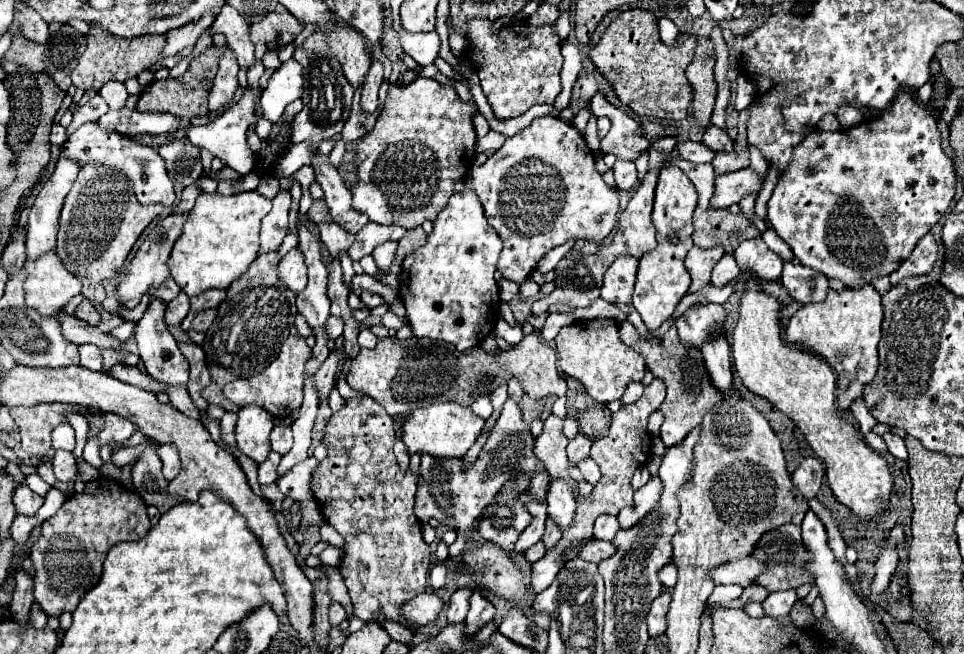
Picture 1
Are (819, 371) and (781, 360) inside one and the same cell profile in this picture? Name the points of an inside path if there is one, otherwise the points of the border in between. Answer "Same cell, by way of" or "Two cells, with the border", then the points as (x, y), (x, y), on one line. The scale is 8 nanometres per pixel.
Same cell, by way of (804, 376)

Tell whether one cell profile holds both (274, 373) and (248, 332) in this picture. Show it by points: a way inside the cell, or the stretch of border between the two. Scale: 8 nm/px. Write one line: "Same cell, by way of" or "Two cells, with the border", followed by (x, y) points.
Two cells, with the border (237, 378), (246, 378), (259, 374), (261, 370), (265, 369), (265, 366), (268, 366), (277, 357), (283, 342), (291, 335)

